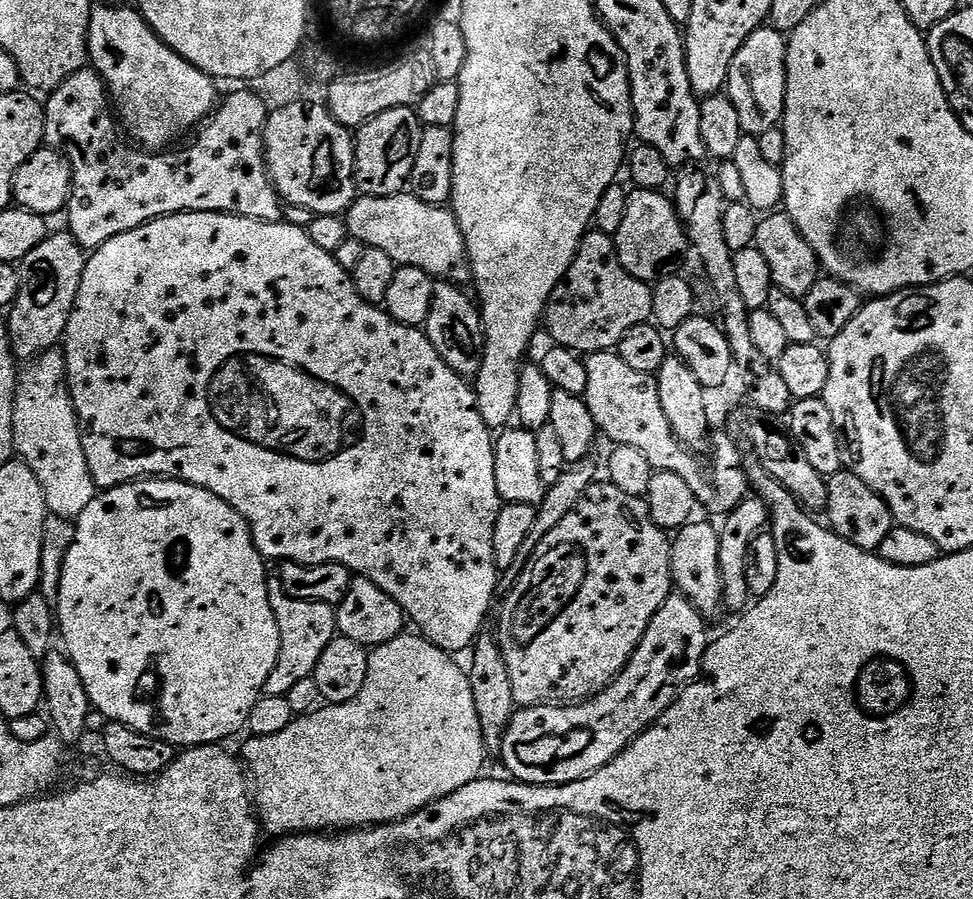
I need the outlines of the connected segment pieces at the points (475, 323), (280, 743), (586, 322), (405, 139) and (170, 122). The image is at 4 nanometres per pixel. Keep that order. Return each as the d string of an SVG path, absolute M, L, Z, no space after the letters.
M436 282L432 286L430 314L422 325L430 346L459 376L474 378L480 369L484 357L484 323L480 320L480 309L477 301L464 293L465 289L451 282Z
M401 634L390 642L380 644L368 653L369 670L366 673L365 685L358 691L358 696L345 704L328 704L317 707L311 712L297 715L286 730L269 736L252 736L244 744L242 763L250 777L254 789L254 811L262 825L263 831L280 832L276 834L303 834L305 832L323 833L325 830L352 830L367 826L393 824L435 800L462 790L470 782L481 779L484 768L486 749L482 738L482 726L478 726L478 710L474 710L474 694L470 690L467 671L455 664L449 653L434 646L419 634Z
M590 230L578 246L574 262L570 262L570 270L566 270L566 274L556 283L556 289L550 294L548 305L544 307L542 324L543 327L548 327L553 345L568 348L577 354L587 354L615 349L626 330L634 330L634 326L649 323L651 320L652 288L645 281L631 276L626 266L622 266L613 237Z
M411 107L386 110L358 128L356 141L356 187L365 196L396 196L408 188L408 179L414 170L414 158L418 158L418 142L421 130L420 117Z
M100 3L93 7L88 22L88 59L91 67L95 68L96 73L104 80L104 87L108 89L115 115L123 131L145 149L164 150L175 145L175 140L183 132L191 133L203 124L217 107L217 81L198 70L198 66L194 66L186 58L179 56L170 46L163 44L160 36L144 21L144 17L135 7L115 8L112 4Z

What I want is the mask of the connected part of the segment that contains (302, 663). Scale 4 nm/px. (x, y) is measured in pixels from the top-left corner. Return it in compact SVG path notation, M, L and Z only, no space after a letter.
M279 578L269 579L268 597L270 598L270 610L274 610L274 618L278 622L280 649L278 650L278 662L274 666L270 678L266 678L264 695L287 696L290 686L302 682L302 678L313 675L322 652L338 636L336 609L333 605L321 600L294 598L282 586Z

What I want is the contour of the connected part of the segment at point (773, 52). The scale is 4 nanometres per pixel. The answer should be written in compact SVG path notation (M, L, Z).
M761 26L757 32L750 34L742 46L738 57L738 70L728 76L726 95L734 102L734 110L738 110L738 122L741 133L759 138L766 130L777 127L784 119L784 103L786 102L786 54L788 41L785 33L771 26Z

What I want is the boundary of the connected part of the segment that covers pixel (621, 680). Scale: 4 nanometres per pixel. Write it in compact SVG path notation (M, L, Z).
M673 594L666 598L666 602L658 610L658 614L654 614L654 618L650 622L650 626L646 630L646 634L642 638L642 642L638 642L638 646L634 650L634 654L630 658L630 662L626 662L624 669L617 674L612 683L606 685L598 695L592 696L588 700L579 702L565 702L563 704L536 704L532 708L521 707L519 710L512 713L512 720L508 724L508 729L504 732L504 741L500 747L498 756L499 759L504 759L504 764L508 767L507 775L515 778L522 784L538 784L547 786L550 784L569 784L570 782L578 782L582 778L592 776L602 766L606 766L618 754L622 754L624 750L632 745L636 739L649 727L656 723L664 712L672 705L680 696L683 688L688 687L701 675L704 667L704 655L710 643L710 635L708 636L709 625L706 623L704 616L699 612L685 596Z

